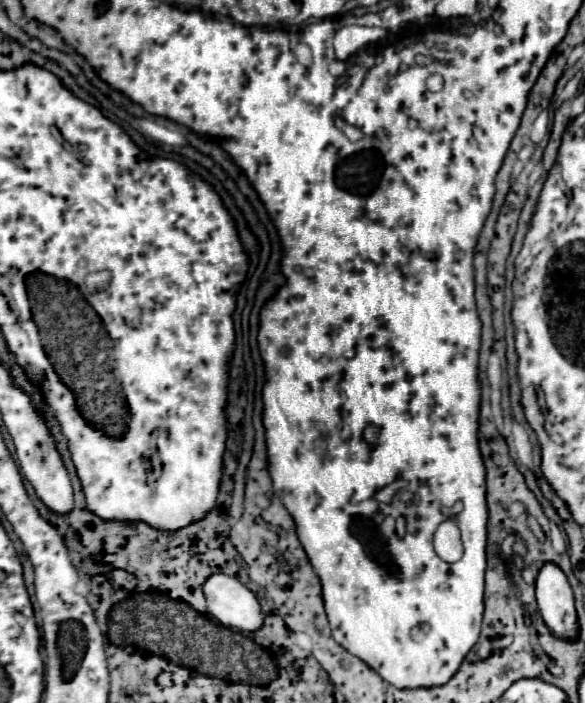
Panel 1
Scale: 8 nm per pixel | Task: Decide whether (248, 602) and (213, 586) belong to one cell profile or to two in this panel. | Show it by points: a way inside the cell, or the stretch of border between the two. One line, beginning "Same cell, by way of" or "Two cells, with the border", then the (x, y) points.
Same cell, by way of (231, 599)

